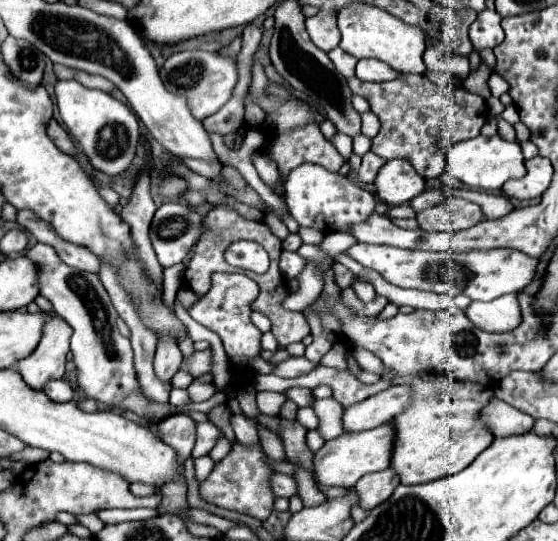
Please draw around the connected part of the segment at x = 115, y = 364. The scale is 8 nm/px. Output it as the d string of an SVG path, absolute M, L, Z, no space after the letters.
M37 243L35 247L31 247L25 255L39 269L41 295L47 297L51 301L55 313L73 327L71 353L73 353L73 363L77 367L77 387L79 387L75 403L79 399L101 399L101 403L105 403L105 405L115 405L115 407L121 407L121 409L129 409L129 411L137 413L139 417L147 419L147 409L151 409L151 405L147 405L147 401L143 401L143 397L139 397L139 387L137 387L135 369L133 369L131 343L129 343L127 337L123 337L117 331L117 325L115 325L117 313L115 313L115 307L111 305L111 299L109 299L107 291L105 289L101 291L99 277L95 273L85 273L85 271L79 271L79 269L73 269L73 267L65 265L57 257L57 253L49 245L43 245L43 243Z

